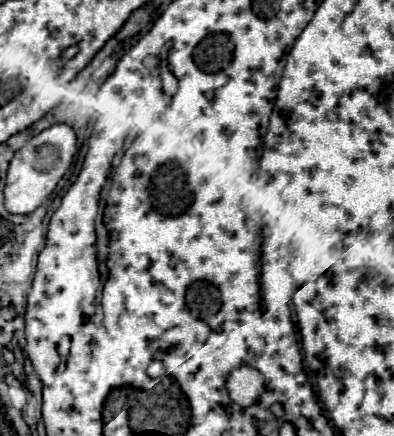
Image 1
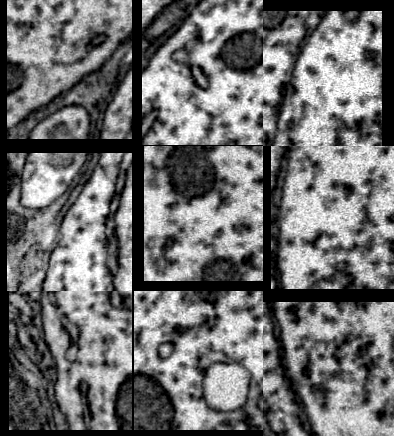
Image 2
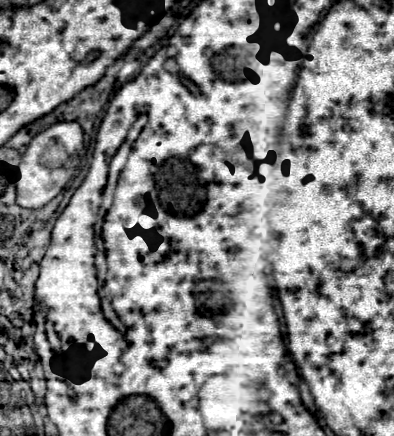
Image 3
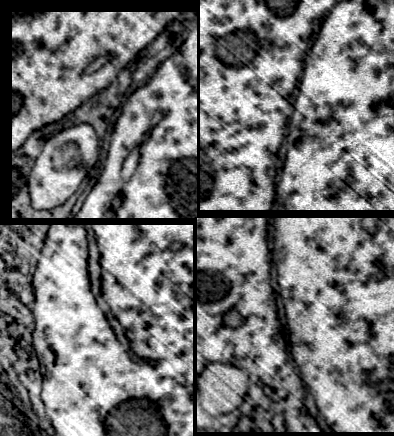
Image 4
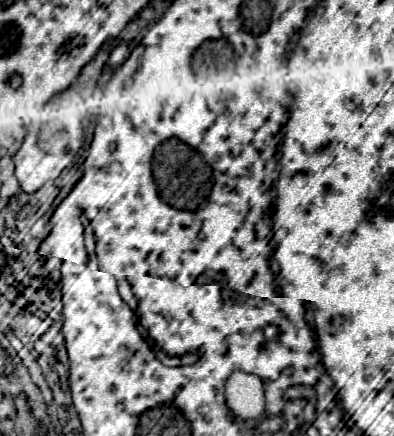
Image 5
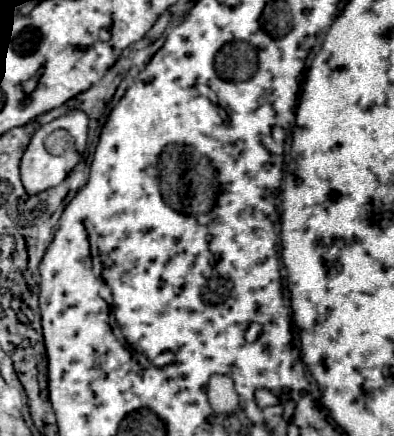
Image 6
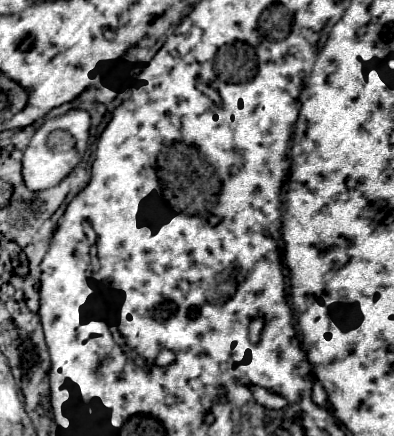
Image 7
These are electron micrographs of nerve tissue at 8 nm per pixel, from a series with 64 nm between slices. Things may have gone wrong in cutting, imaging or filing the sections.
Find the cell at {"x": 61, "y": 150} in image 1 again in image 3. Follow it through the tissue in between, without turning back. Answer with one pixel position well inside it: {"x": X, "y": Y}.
{"x": 53, "y": 158}

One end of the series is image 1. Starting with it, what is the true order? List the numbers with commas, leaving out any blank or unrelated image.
1, 2, 3, 4, 5, 6, 7

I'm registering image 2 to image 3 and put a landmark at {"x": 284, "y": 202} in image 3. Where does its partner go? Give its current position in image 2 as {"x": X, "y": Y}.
{"x": 294, "y": 208}

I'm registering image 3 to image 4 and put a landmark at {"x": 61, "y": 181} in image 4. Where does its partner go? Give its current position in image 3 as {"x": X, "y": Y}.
{"x": 50, "y": 178}

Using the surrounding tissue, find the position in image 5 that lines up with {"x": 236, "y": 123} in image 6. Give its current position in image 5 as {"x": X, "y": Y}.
{"x": 231, "y": 118}

